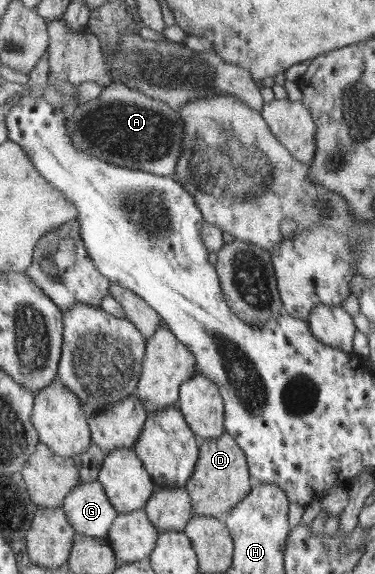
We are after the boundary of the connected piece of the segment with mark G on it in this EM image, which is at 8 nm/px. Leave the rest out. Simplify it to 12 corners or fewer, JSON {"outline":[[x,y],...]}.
{"outline":[[98,480],[63,507],[76,533],[107,538],[119,512]]}

